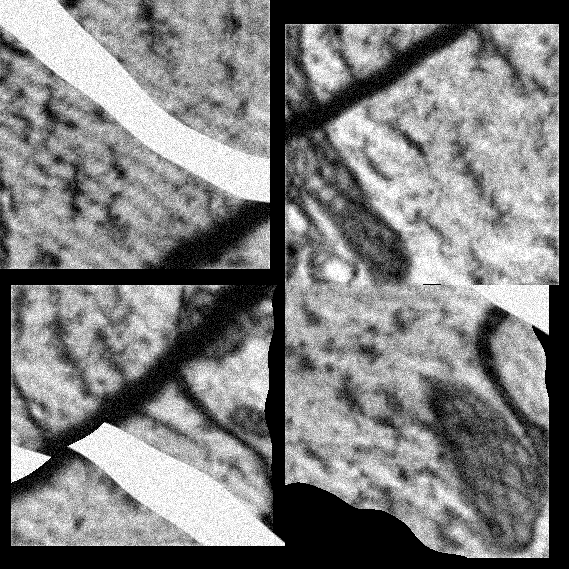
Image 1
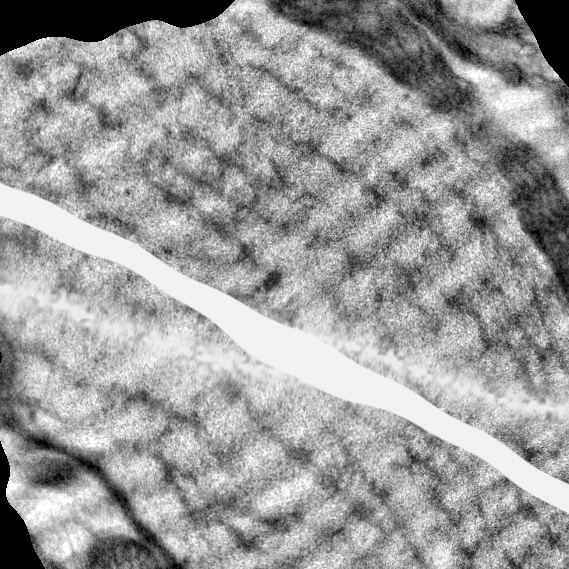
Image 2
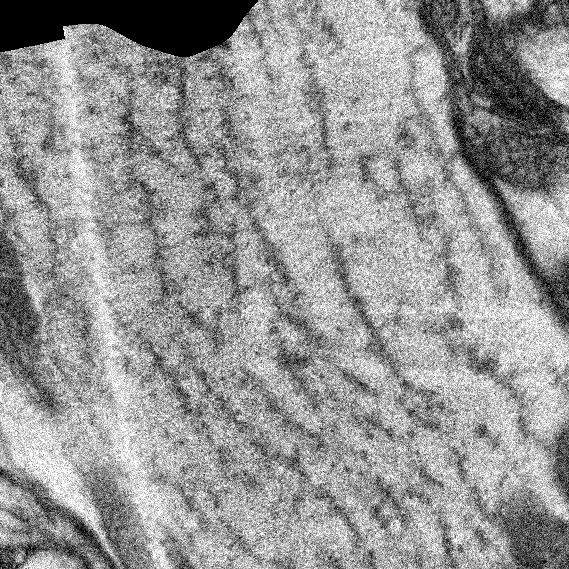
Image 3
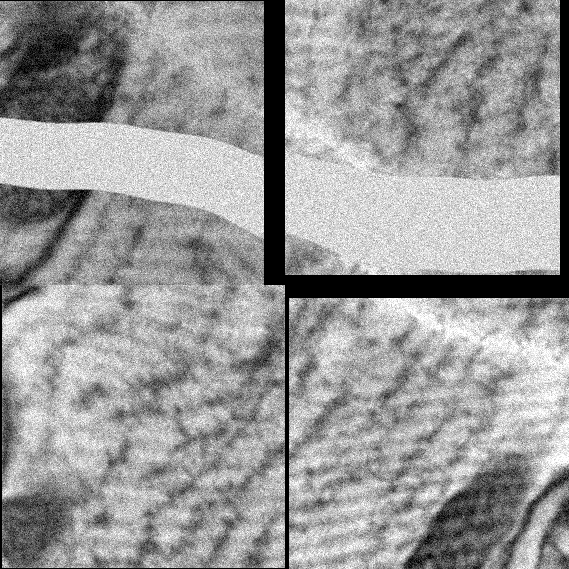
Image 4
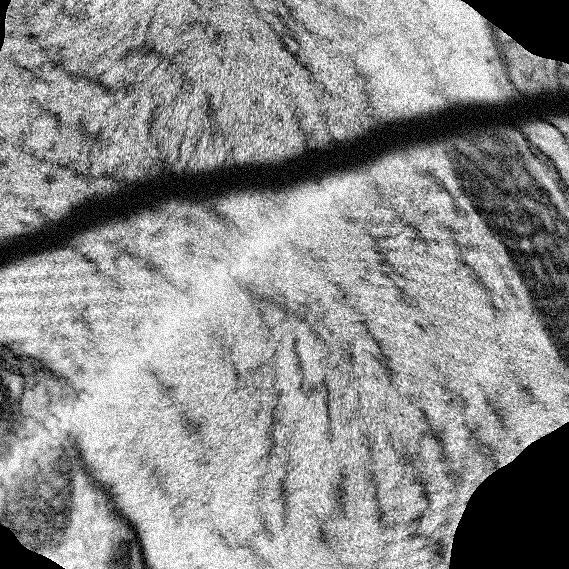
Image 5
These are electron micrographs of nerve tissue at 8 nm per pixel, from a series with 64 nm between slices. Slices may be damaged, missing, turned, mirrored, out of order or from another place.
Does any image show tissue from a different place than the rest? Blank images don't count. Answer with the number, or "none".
none

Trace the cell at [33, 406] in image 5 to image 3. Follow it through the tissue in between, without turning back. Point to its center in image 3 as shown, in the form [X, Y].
[477, 117]

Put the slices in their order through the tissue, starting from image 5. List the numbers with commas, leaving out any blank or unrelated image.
5, 4, 3, 2, 1

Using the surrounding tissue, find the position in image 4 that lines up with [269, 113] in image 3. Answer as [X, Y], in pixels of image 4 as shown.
[327, 54]

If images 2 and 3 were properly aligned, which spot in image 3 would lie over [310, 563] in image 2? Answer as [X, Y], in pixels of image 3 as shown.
[358, 130]

